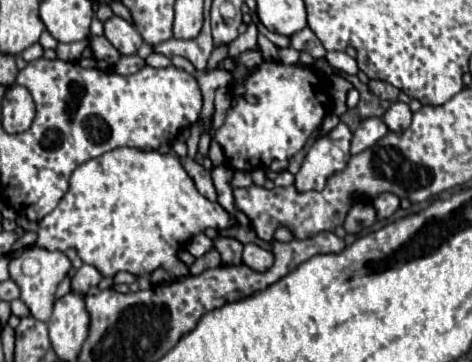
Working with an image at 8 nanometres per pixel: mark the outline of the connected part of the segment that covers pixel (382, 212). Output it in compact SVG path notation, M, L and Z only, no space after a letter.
M381 194L373 200L373 208L377 212L377 220L389 218L397 208L399 208L399 198L395 194Z

